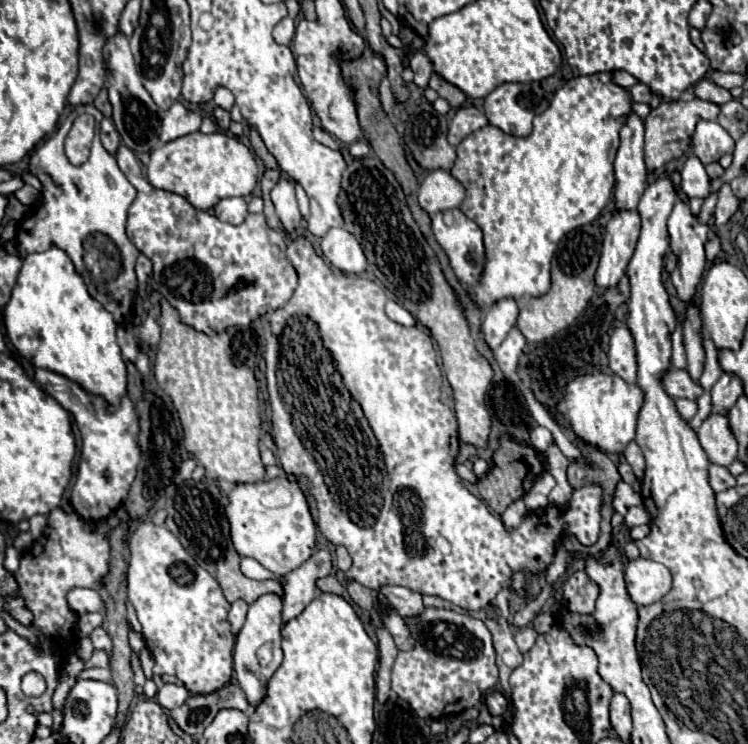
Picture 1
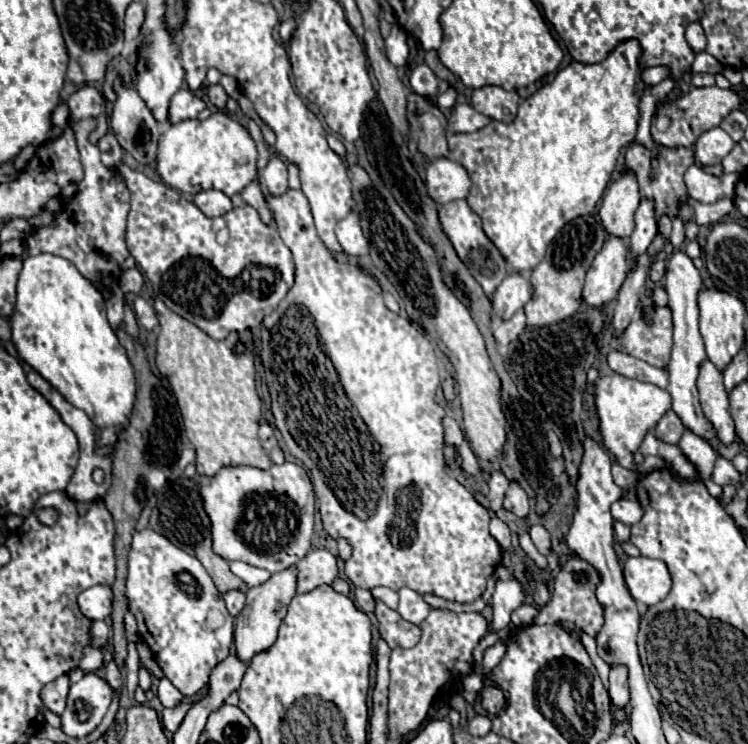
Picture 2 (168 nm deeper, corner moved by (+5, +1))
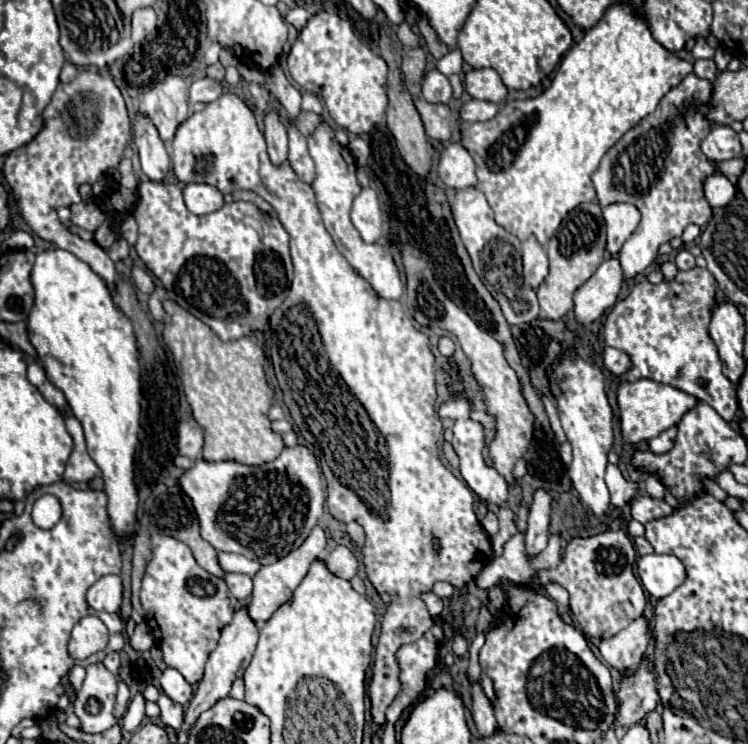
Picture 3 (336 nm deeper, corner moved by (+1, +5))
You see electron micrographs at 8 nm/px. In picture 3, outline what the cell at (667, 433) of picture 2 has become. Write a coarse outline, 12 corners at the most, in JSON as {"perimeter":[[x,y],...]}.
{"perimeter":[[676,427],[650,439],[652,453],[668,453],[674,445]]}

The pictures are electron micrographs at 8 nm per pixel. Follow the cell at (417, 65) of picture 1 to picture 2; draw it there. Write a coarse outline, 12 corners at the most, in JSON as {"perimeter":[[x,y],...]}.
{"perimeter":[[426,63],[412,65],[414,93],[434,97],[438,79]]}

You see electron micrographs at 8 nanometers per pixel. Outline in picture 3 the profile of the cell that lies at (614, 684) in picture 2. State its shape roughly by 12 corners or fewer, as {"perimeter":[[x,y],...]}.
{"perimeter":[[640,617],[598,651],[610,667],[632,673],[650,643]]}

